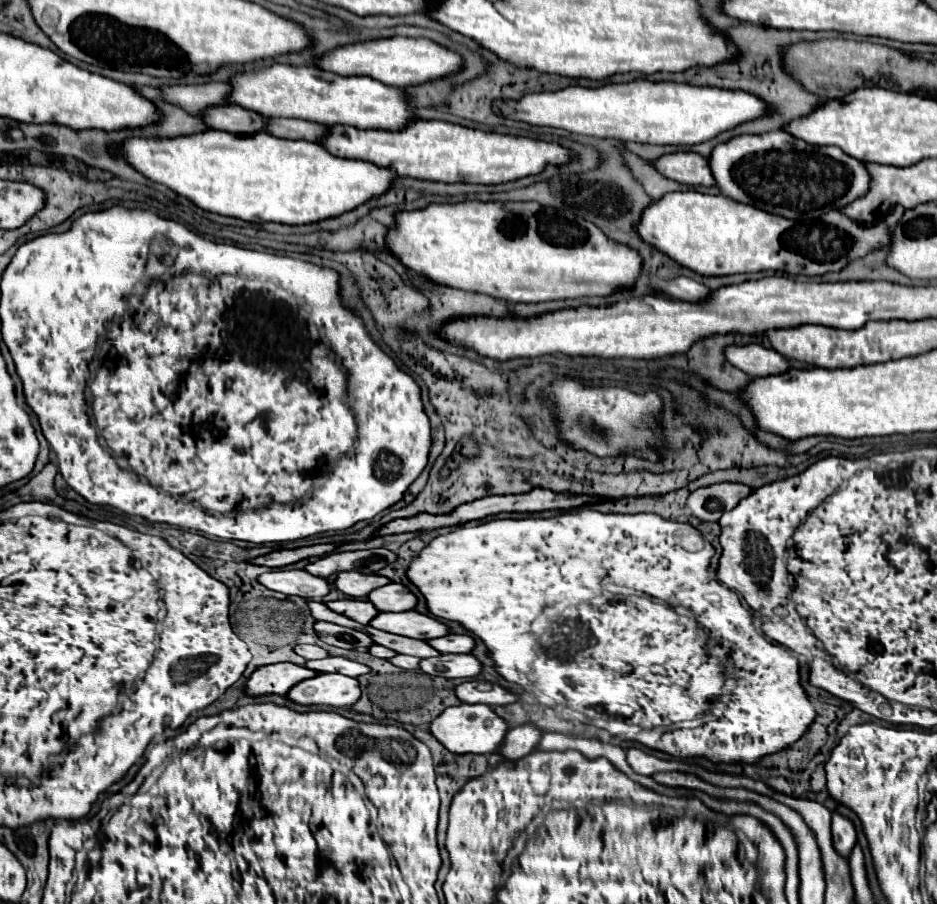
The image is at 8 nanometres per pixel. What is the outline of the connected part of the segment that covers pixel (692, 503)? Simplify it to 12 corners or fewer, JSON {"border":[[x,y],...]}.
{"border":[[733,482],[691,492],[695,518],[715,522],[735,508],[751,488]]}

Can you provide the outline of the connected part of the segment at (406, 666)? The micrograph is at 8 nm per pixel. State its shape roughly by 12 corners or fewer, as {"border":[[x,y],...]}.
{"border":[[397,654],[389,662],[403,670],[417,670],[421,658]]}

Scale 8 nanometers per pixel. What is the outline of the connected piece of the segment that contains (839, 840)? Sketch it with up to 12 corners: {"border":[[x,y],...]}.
{"border":[[833,812],[833,846],[849,856],[857,842],[853,822]]}

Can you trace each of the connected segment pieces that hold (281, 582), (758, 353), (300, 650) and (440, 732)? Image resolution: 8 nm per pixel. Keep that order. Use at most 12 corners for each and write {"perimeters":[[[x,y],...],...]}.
{"perimeters":[[[273,570],[259,576],[269,590],[321,598],[331,582],[305,570]],[[761,344],[727,346],[729,364],[751,378],[783,374],[787,360]],[[297,644],[295,652],[307,660],[329,656],[315,644]],[[487,704],[445,708],[429,724],[447,750],[491,754],[509,726]]]}

